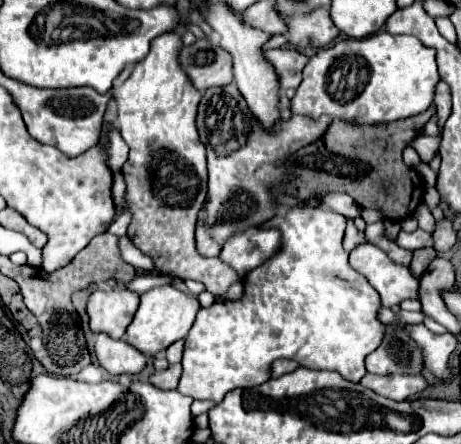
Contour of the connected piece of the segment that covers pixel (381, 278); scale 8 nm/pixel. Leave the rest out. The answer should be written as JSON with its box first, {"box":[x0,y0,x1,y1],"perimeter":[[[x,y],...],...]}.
{"box":[349,244,419,308],"perimeter":[[[375,244],[357,246],[349,254],[349,263],[379,292],[383,308],[391,308],[405,298],[417,298],[419,280],[411,276],[409,266],[395,264]]]}

